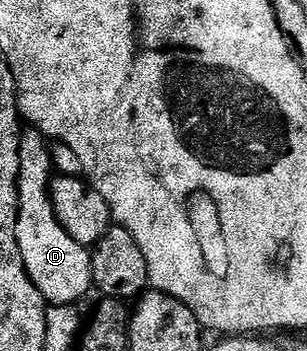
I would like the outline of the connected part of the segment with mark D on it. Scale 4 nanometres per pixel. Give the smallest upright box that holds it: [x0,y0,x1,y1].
[16,128,92,305]

